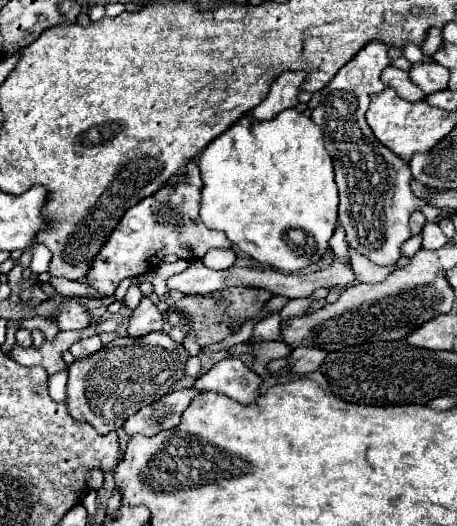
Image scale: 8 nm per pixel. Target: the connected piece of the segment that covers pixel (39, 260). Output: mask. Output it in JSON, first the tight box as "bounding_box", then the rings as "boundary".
{"bounding_box":[30,245,52,273],"boundary":[[[36,245],[36,247],[34,247],[34,255],[32,255],[30,269],[32,269],[34,273],[44,273],[44,271],[48,271],[50,257],[52,257],[52,253],[50,253],[44,245]]]}

